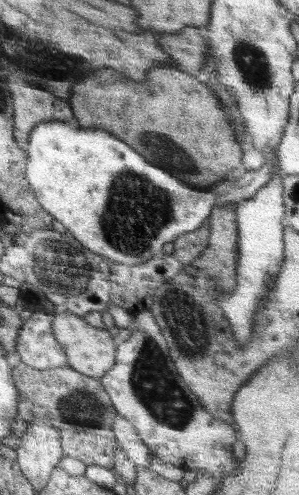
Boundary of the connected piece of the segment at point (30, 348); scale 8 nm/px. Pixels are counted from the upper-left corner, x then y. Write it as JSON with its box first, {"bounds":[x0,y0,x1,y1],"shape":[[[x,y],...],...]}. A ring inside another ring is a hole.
{"bounds":[19,312,69,369],"shape":[[[56,312],[35,313],[25,321],[19,335],[19,355],[22,362],[37,369],[69,366],[69,355],[54,332]]]}

